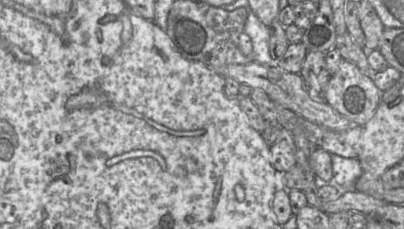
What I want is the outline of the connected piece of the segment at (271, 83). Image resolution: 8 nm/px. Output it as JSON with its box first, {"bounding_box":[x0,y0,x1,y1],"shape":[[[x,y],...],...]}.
{"bounding_box":[211,61,358,132],"shape":[[[254,61],[245,65],[227,65],[222,68],[211,69],[215,70],[223,77],[230,77],[238,81],[240,84],[250,86],[252,89],[260,89],[264,91],[275,104],[280,104],[304,119],[326,129],[336,132],[344,132],[354,126],[358,126],[333,109],[328,103],[326,103],[326,101],[317,102],[311,98],[308,91],[305,89],[303,79],[299,73],[293,74],[279,68],[278,66],[269,67]]]}

